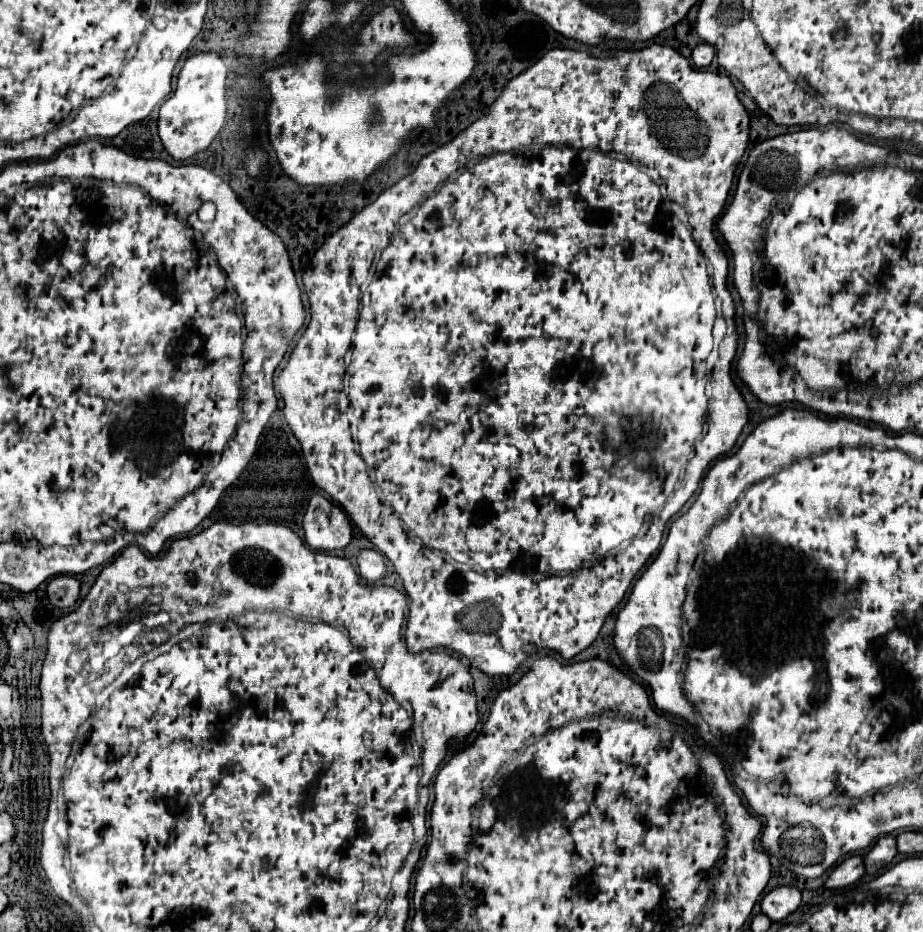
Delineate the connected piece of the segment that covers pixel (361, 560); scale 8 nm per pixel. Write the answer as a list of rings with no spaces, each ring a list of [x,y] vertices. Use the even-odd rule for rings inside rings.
[[[363,549],[357,557],[357,565],[359,565],[361,577],[369,583],[375,583],[385,575],[385,563],[383,563],[383,555],[379,551]]]

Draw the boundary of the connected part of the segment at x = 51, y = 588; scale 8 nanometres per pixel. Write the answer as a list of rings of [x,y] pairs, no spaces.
[[[59,575],[47,585],[47,597],[51,605],[59,609],[69,609],[79,601],[79,581],[71,575]]]

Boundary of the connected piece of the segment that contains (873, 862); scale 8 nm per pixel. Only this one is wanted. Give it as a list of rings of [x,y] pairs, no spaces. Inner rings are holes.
[[[885,835],[875,841],[875,845],[865,853],[865,871],[867,875],[877,875],[885,865],[889,865],[897,857],[895,837]]]

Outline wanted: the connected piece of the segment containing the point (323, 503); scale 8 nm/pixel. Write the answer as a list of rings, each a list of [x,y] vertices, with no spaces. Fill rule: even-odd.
[[[313,495],[303,517],[305,541],[311,549],[343,549],[351,541],[351,523],[343,509],[325,495]]]

